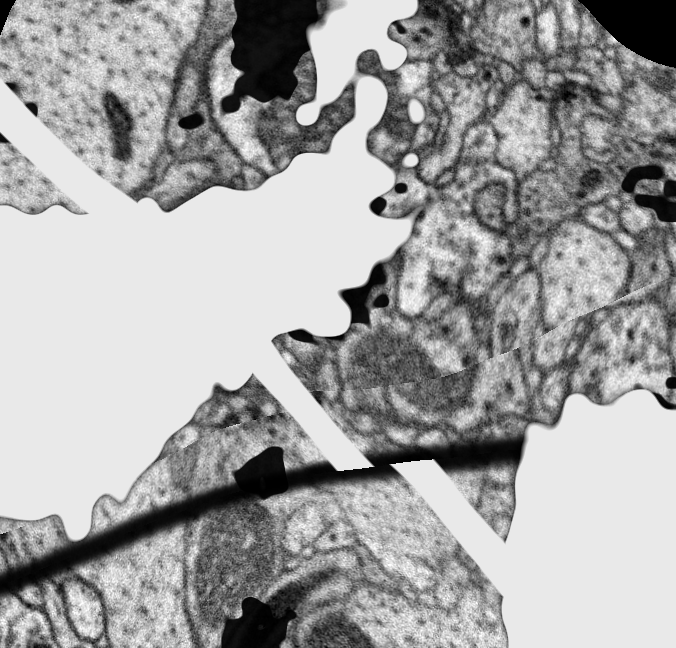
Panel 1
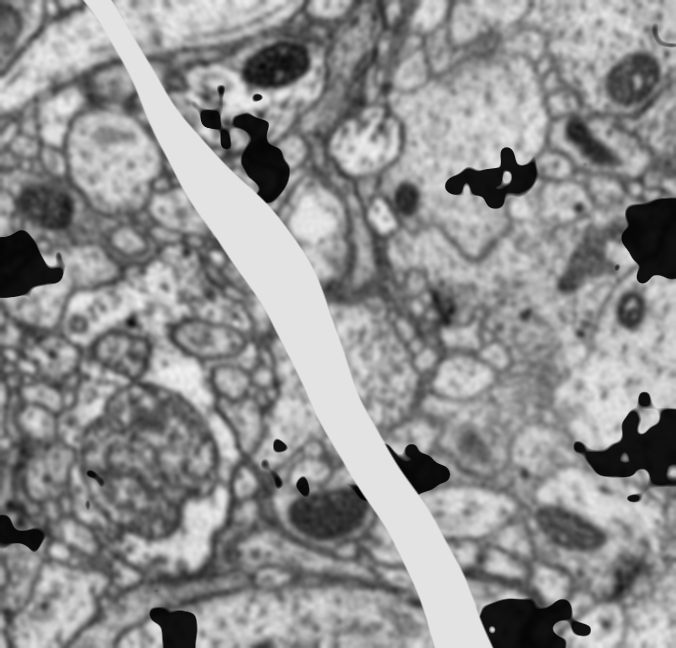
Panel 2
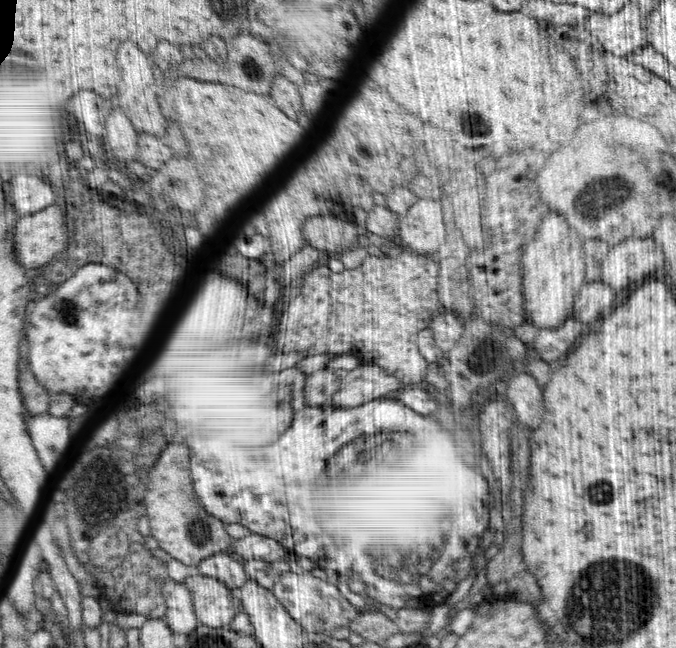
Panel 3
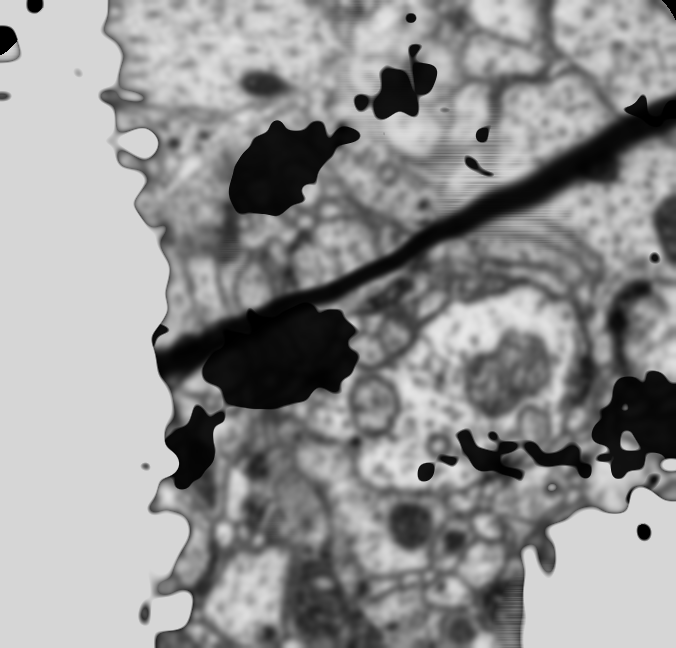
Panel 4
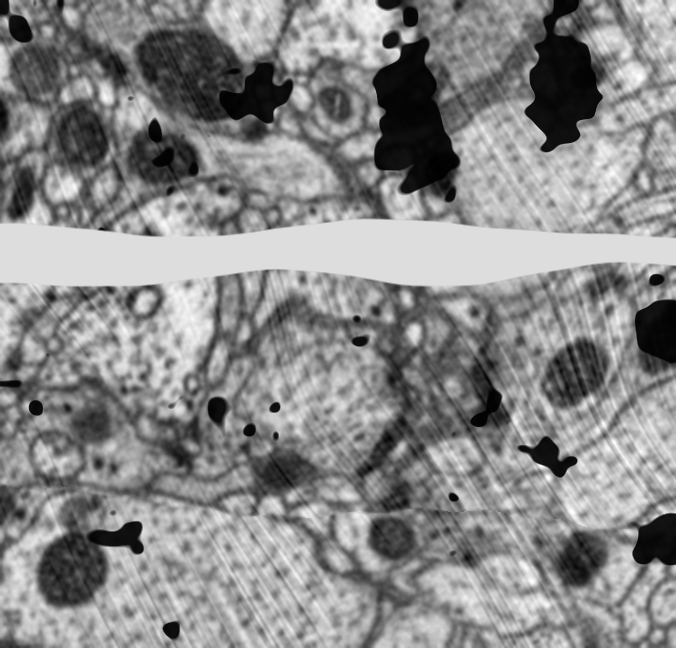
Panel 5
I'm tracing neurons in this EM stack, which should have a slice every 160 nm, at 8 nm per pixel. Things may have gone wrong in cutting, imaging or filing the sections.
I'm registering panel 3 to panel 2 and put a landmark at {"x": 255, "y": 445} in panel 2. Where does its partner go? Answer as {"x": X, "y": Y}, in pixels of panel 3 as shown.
{"x": 404, "y": 383}

